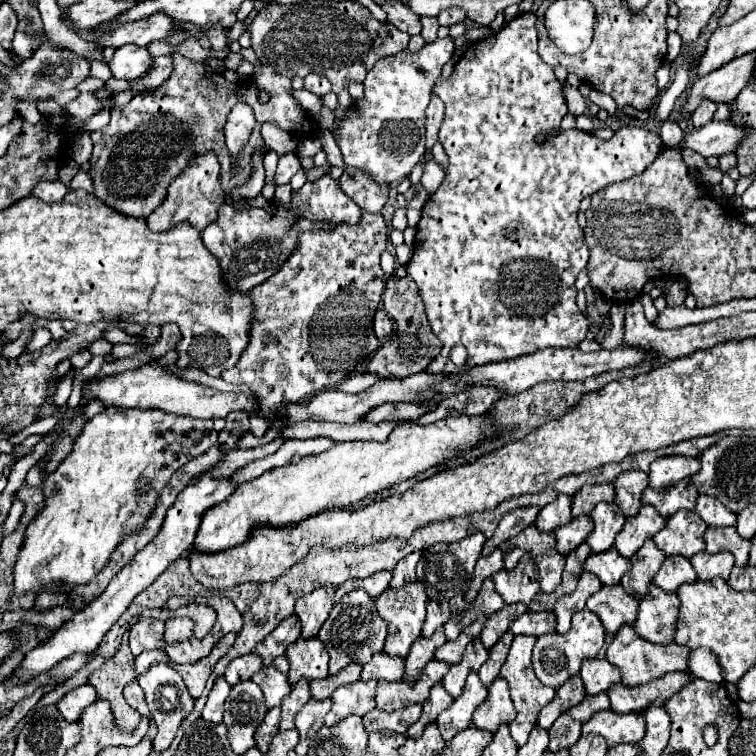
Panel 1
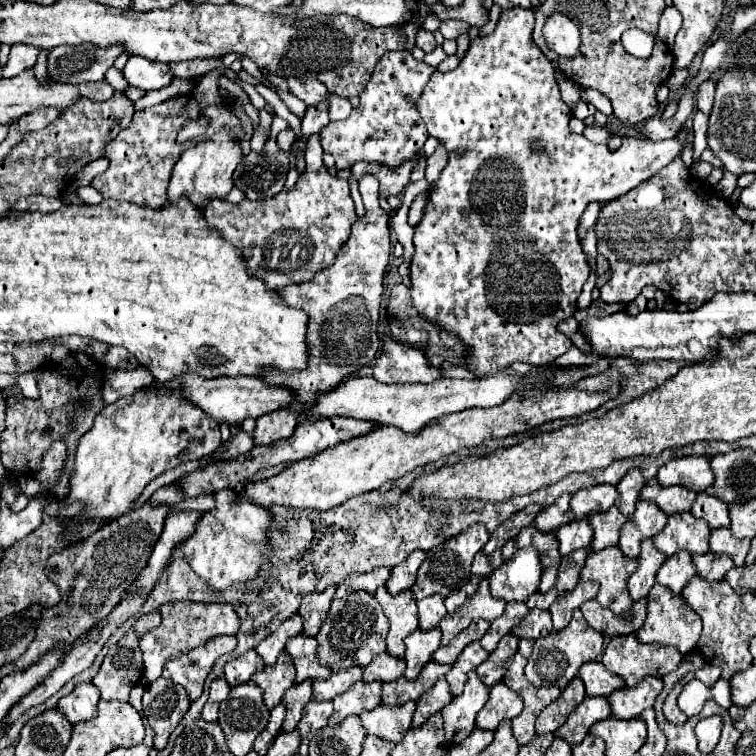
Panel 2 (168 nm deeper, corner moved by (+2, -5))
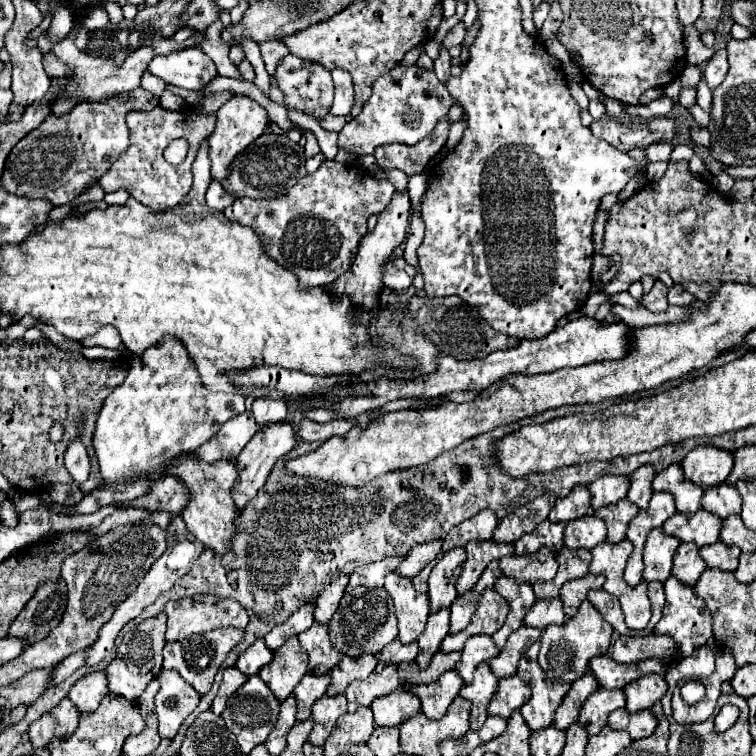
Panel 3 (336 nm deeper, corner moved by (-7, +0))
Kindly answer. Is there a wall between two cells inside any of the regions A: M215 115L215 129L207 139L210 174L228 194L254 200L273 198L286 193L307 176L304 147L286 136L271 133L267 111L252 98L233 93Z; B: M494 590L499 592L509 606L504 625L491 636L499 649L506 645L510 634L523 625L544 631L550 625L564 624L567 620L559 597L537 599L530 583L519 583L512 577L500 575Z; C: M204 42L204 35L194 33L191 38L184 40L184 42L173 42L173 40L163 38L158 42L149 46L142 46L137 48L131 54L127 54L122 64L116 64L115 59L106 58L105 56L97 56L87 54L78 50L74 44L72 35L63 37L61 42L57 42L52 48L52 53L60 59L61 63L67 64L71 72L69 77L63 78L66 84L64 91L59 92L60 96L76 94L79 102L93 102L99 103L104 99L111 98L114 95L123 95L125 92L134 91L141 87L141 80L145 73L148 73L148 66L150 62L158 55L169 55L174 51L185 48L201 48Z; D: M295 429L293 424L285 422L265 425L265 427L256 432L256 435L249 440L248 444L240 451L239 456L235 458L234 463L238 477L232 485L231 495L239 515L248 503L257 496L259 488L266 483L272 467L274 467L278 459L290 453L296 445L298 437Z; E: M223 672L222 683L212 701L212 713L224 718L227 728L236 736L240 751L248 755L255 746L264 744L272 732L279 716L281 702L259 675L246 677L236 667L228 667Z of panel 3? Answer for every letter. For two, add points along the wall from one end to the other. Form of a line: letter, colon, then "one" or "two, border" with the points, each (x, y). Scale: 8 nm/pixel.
A: two, border (268, 130), (254, 139), (231, 161), (230, 172), (220, 181)
B: two, border (536, 598), (524, 613), (523, 624)
C: one
D: one
E: two, border (248, 677), (226, 701), (221, 715)

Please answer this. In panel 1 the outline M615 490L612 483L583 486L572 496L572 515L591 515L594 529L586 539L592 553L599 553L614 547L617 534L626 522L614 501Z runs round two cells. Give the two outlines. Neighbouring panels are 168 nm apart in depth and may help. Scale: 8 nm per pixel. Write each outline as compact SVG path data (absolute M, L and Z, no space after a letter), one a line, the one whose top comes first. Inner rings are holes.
M601 483L583 486L572 496L572 515L590 515L600 502L613 502L615 498L614 484Z
M615 501L600 502L590 513L594 529L586 539L592 553L599 553L614 547L617 534L621 532L626 522L626 516L621 513Z

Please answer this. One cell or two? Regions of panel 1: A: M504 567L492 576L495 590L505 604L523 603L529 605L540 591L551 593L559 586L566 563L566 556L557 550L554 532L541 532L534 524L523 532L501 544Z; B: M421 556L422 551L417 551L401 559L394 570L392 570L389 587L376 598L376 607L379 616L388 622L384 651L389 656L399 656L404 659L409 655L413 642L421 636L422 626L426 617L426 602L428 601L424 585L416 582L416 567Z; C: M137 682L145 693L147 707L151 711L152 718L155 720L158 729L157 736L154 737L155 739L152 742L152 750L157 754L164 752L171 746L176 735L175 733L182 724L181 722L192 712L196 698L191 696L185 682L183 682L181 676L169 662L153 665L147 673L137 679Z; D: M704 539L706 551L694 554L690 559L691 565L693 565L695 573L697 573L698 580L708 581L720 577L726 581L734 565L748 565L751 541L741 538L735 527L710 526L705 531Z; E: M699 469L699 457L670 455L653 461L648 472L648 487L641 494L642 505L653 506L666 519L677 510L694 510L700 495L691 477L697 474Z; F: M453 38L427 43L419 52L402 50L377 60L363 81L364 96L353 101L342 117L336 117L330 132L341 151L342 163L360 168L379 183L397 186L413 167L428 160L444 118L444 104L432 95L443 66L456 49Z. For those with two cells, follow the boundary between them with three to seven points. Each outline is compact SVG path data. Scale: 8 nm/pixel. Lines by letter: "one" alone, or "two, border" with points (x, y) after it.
A: two, border (503, 567), (512, 569), (526, 555), (529, 555), (536, 565), (540, 590)
B: two, border (415, 581), (406, 583), (398, 588), (389, 587)
C: one
D: two, border (706, 551), (711, 553), (727, 551), (733, 557), (735, 564)
E: two, border (690, 477), (684, 477), (663, 489), (648, 487)
F: two, border (432, 95), (424, 111), (425, 145), (418, 162)

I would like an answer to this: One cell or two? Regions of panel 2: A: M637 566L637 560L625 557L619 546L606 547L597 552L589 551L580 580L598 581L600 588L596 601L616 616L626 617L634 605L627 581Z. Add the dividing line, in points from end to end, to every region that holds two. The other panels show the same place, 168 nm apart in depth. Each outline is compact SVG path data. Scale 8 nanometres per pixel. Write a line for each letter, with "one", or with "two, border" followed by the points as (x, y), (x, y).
A: one

